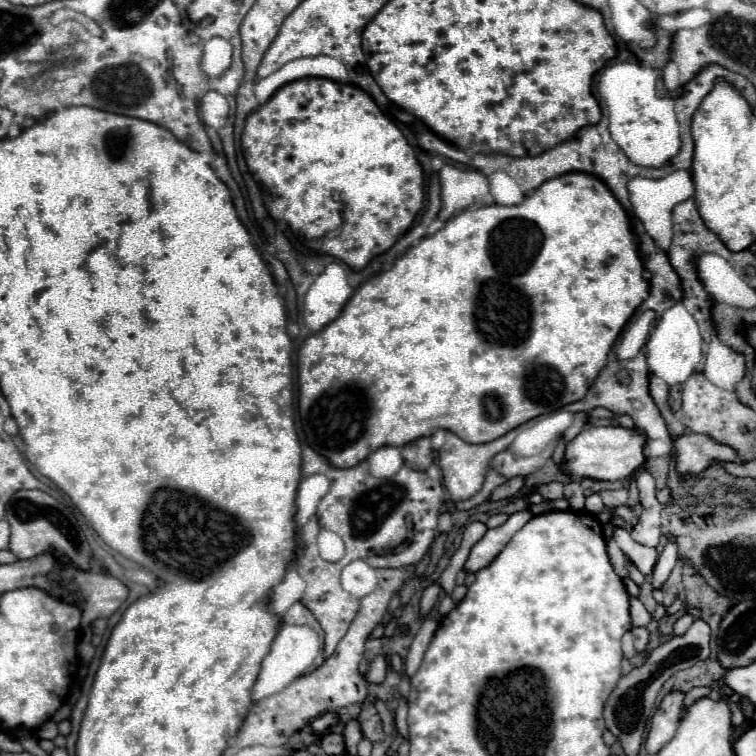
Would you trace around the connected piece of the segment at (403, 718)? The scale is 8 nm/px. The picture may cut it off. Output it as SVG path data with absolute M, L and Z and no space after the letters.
M401 698L401 700L399 700L399 706L397 706L397 710L395 710L395 724L397 724L397 730L399 730L399 734L401 734L403 738L409 738L409 728L407 728L407 708L409 708L407 698Z

